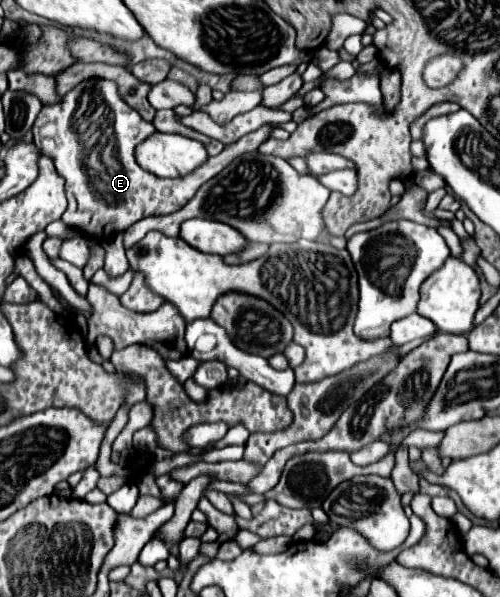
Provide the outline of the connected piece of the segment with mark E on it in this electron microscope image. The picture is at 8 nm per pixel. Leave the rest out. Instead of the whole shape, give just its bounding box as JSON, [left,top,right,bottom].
[33,80,273,244]

